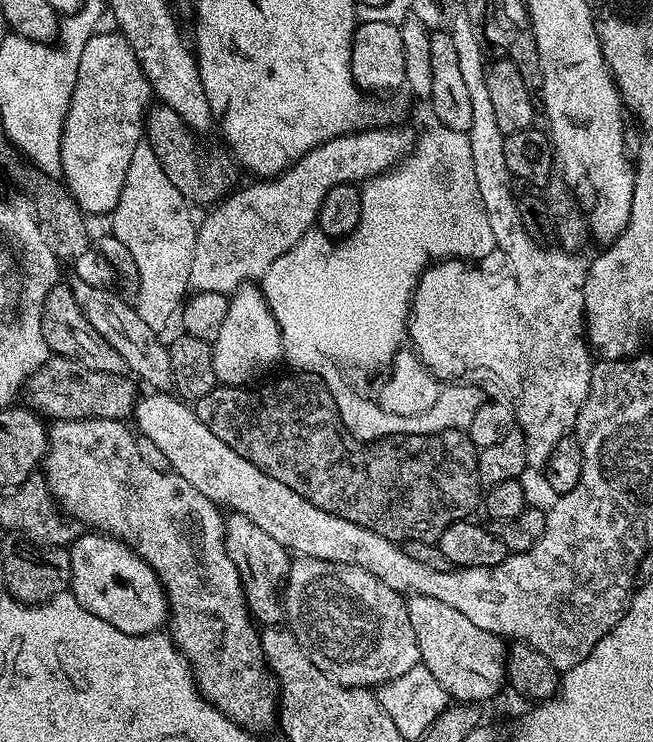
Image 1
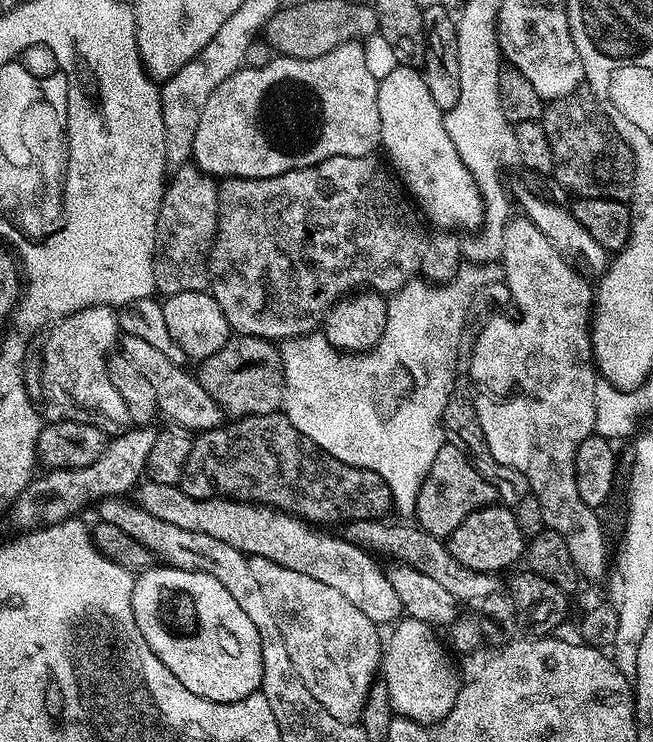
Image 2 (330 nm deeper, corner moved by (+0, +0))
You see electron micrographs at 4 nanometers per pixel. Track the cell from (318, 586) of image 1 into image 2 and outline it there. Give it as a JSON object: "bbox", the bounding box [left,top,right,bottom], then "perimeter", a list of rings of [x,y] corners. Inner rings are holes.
{"bbox":[248,557,382,722],"perimeter":[[[248,557],[248,565],[258,586],[266,598],[266,606],[270,606],[270,614],[282,634],[282,642],[286,642],[286,654],[290,662],[294,662],[294,670],[308,684],[310,694],[338,722],[359,721],[364,703],[368,700],[368,691],[372,688],[382,664],[382,632],[354,602],[349,602],[338,590],[326,586],[326,582],[318,582],[318,578],[310,578],[306,574],[298,574],[298,570],[290,570],[286,566],[278,566],[270,562],[270,558]]]}

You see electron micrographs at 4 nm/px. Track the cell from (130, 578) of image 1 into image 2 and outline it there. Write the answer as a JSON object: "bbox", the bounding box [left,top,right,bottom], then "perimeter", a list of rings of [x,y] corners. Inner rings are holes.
{"bbox":[134,566,262,702],"perimeter":[[[153,566],[136,576],[134,622],[158,658],[186,686],[210,702],[238,702],[260,691],[262,638],[230,590],[205,572]]]}

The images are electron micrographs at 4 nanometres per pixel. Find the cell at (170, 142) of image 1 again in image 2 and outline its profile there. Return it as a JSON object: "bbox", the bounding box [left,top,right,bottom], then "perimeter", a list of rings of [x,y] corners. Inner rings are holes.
{"bbox":[208,155,426,342],"perimeter":[[[375,155],[326,158],[320,164],[309,168],[295,168],[286,174],[278,174],[274,178],[254,178],[253,180],[228,178],[219,185],[216,193],[218,198],[216,236],[212,239],[212,254],[208,258],[208,274],[212,296],[218,302],[218,306],[222,306],[222,314],[226,314],[226,322],[235,335],[257,336],[273,342],[294,340],[303,330],[311,328],[313,321],[316,320],[317,309],[324,308],[329,300],[335,299],[346,288],[370,281],[376,284],[377,288],[396,288],[396,285],[400,284],[409,272],[420,272],[420,256],[424,251],[426,240],[420,234],[417,213],[414,211],[409,197],[402,191],[401,185],[394,179],[393,173],[387,167],[384,169],[376,159]]]}

